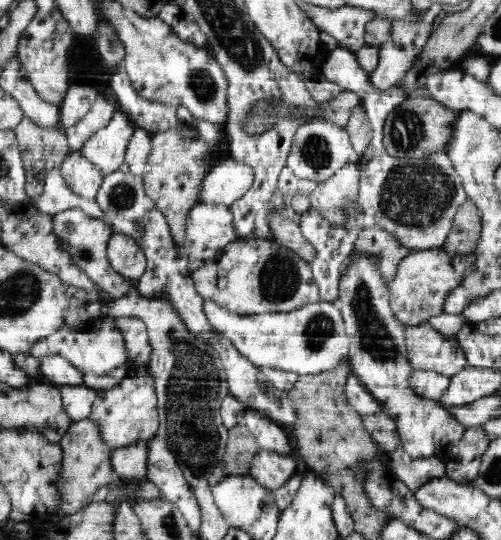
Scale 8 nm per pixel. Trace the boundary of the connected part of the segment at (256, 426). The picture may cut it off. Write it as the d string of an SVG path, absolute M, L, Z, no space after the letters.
M245 408L243 423L255 436L260 449L274 451L280 455L291 455L293 458L293 447L289 445L289 439L278 423L248 408Z

